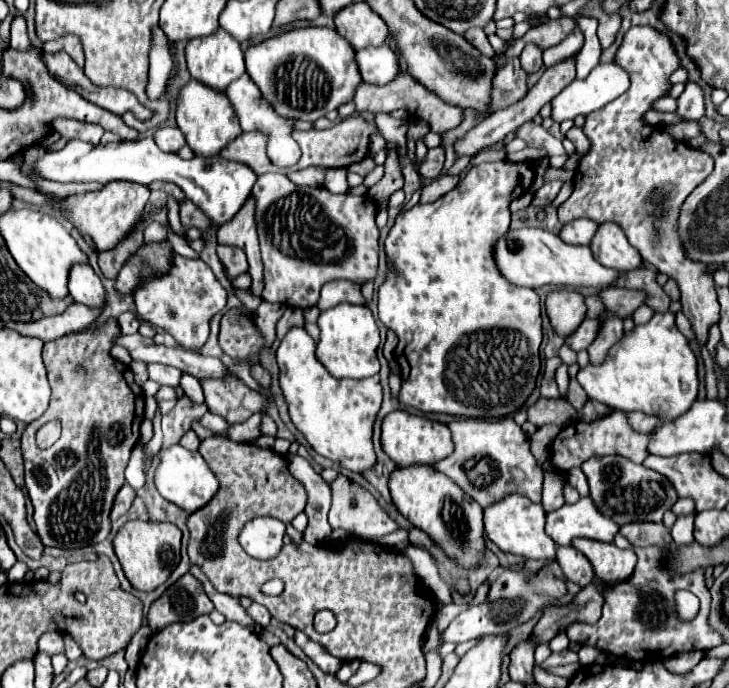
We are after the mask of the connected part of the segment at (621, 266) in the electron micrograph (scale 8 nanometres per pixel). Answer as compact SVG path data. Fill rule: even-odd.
M600 225L590 249L600 265L620 273L636 271L642 265L640 253L636 253L636 249L628 243L618 225Z

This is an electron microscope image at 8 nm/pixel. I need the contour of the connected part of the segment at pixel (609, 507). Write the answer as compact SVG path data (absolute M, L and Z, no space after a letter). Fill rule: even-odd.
M616 455L592 457L582 463L582 471L590 485L590 497L602 515L606 517L630 515L630 519L614 519L618 525L632 523L632 521L656 521L658 523L662 521L664 511L672 509L672 505L678 499L676 489L664 475L652 469L646 469L644 465L632 463L624 457L616 457Z

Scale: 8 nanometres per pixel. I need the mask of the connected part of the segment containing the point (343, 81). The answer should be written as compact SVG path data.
M300 27L280 33L276 37L264 39L256 45L250 45L244 51L246 59L246 73L252 77L256 87L260 89L262 97L272 105L272 109L286 119L302 119L302 121L316 121L324 117L328 111L338 109L340 105L352 101L352 93L360 83L360 73L356 73L354 49L344 41L334 29L330 27Z

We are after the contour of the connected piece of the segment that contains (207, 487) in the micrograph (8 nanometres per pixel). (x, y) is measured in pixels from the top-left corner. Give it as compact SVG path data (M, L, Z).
M172 445L164 451L160 451L158 457L160 457L160 465L156 469L154 483L166 501L178 505L186 513L194 513L194 511L202 509L206 503L210 503L210 499L218 493L220 483L200 453L192 453L192 451L184 449L182 445Z

